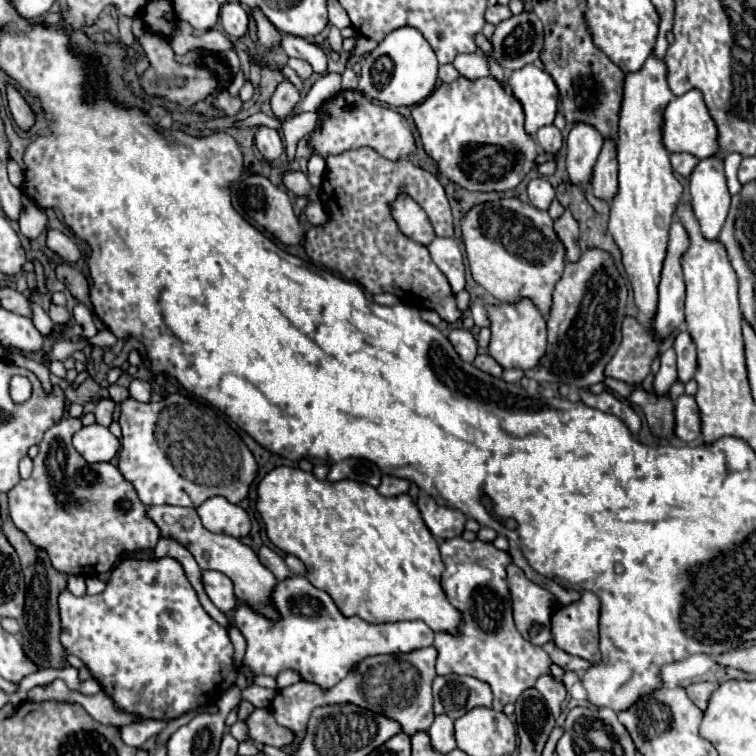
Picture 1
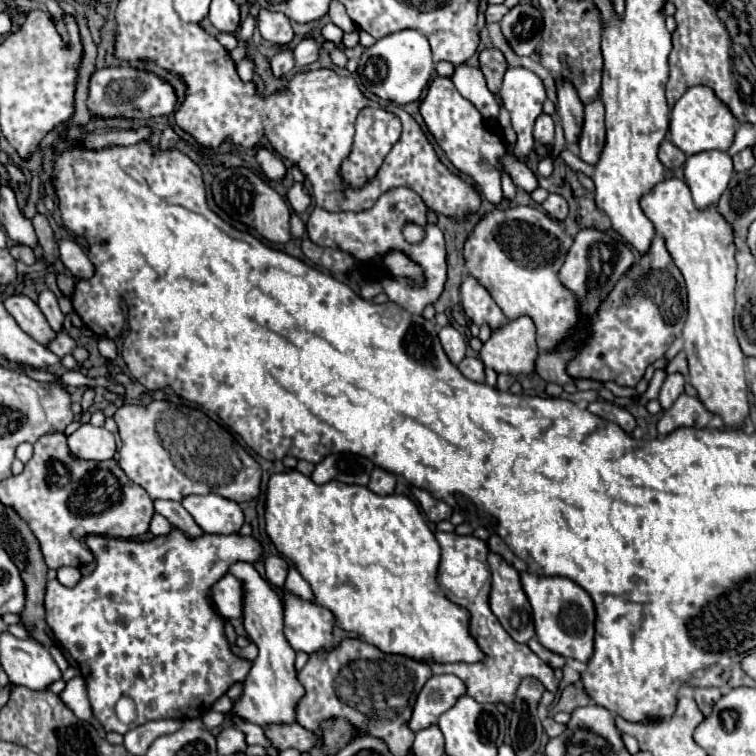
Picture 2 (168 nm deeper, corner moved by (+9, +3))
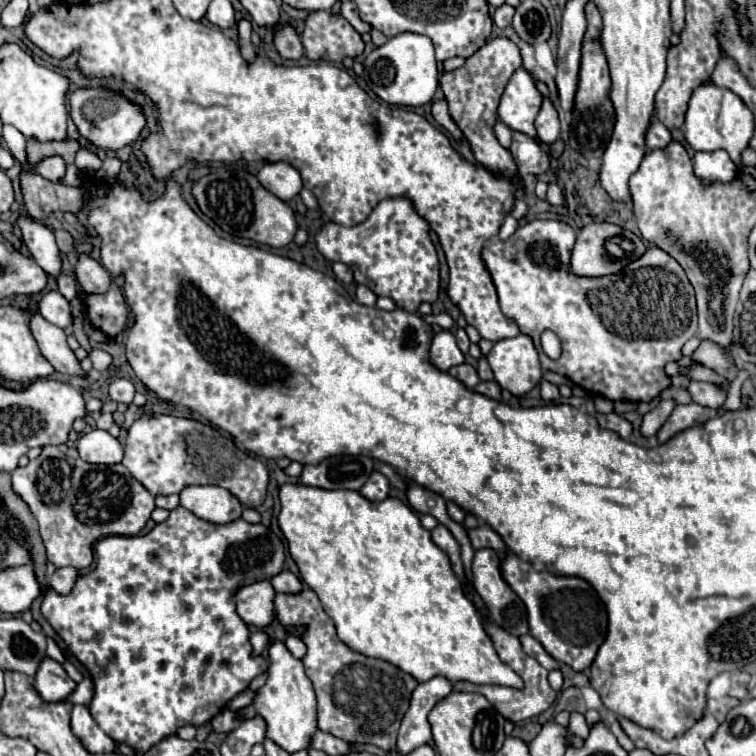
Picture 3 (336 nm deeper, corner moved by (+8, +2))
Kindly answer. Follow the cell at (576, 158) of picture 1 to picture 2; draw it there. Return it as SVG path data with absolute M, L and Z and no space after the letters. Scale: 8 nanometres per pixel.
M557 81L557 113L567 143L577 143L583 121L583 103L569 81Z

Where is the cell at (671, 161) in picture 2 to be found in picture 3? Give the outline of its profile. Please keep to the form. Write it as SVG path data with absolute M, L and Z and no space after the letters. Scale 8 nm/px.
M654 118L654 122L650 124L650 130L646 134L648 150L664 150L670 144L670 140L672 140L672 136L670 136L668 128L658 118Z

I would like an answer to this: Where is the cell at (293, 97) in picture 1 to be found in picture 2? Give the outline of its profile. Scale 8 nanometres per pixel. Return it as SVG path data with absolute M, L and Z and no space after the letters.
M283 47L279 53L275 53L271 57L271 69L273 69L275 77L283 77L285 73L289 73L289 69L293 69L293 65L295 65L293 51L287 47Z

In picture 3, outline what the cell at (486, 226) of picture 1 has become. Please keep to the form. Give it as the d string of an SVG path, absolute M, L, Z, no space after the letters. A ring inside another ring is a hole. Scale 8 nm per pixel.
M532 220L518 226L506 242L500 242L500 250L484 246L482 260L498 290L500 308L518 324L522 334L532 336L540 354L542 370L566 376L584 390L602 394L608 400L648 402L670 386L670 378L664 374L664 364L678 360L682 344L696 336L696 300L686 272L670 254L658 246L650 246L644 256L630 262L630 266L622 268L618 274L606 278L578 278L568 270L574 240L576 232L562 220ZM592 302L602 302L604 310L594 308ZM544 330L552 330L562 342L562 356L558 360L550 360L542 352L540 334Z

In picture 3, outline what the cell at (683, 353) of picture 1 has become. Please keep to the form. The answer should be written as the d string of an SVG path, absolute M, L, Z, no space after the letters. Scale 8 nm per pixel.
M664 400L664 402L660 402L658 404L658 408L654 408L654 410L650 410L646 416L644 416L644 422L642 422L642 436L654 436L658 430L660 430L660 426L666 422L666 418L672 414L672 410L674 410L674 406L676 406L676 402L674 400Z

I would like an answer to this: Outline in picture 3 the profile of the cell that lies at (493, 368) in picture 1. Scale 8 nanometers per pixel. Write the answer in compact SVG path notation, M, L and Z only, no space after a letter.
M460 364L460 366L454 366L454 368L450 368L448 370L448 374L452 374L454 378L458 378L466 388L476 388L476 384L480 382L480 378L478 378L478 372L476 372L476 368L474 366L470 366L470 364Z

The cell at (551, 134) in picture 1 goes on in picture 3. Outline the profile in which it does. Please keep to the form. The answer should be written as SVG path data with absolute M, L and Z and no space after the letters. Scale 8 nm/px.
M544 100L538 116L536 116L536 132L538 132L538 140L544 144L552 144L558 134L560 134L560 122L558 122L558 112L552 106L550 100Z

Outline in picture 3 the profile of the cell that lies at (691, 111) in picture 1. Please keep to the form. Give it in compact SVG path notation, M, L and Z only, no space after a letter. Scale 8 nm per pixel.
M702 84L692 92L684 116L684 138L690 148L710 152L722 148L730 154L736 166L742 168L742 164L738 162L738 154L748 146L752 134L754 134L754 118L746 108L746 104L732 90L720 88L716 84Z

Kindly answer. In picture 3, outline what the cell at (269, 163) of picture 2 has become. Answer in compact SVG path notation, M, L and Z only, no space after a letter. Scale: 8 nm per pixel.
M266 162L258 172L258 180L266 190L282 198L284 202L292 200L302 190L302 178L294 166L288 162Z

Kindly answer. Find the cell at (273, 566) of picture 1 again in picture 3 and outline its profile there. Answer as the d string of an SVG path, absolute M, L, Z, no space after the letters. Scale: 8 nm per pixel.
M284 568L280 574L276 574L270 582L272 582L274 590L278 590L278 592L288 592L288 594L292 594L292 592L302 590L302 582L300 582L290 570L286 570L286 568Z

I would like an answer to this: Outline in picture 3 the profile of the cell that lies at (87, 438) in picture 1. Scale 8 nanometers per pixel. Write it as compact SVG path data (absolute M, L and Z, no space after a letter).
M90 430L80 434L76 450L84 462L92 464L118 464L124 456L122 444L106 430Z

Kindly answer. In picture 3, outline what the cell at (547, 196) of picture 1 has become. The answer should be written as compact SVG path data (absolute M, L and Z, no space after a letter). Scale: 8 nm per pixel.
M500 36L500 38L488 40L482 48L478 48L478 52L474 52L462 68L444 72L440 78L444 96L450 106L450 116L464 132L476 160L482 166L504 174L506 178L520 178L520 172L518 172L518 166L516 166L510 150L500 146L500 142L496 140L492 126L498 120L496 108L498 108L500 96L504 92L504 86L508 84L512 72L520 66L522 66L522 58L520 58L518 46L514 42L510 42L506 36Z

